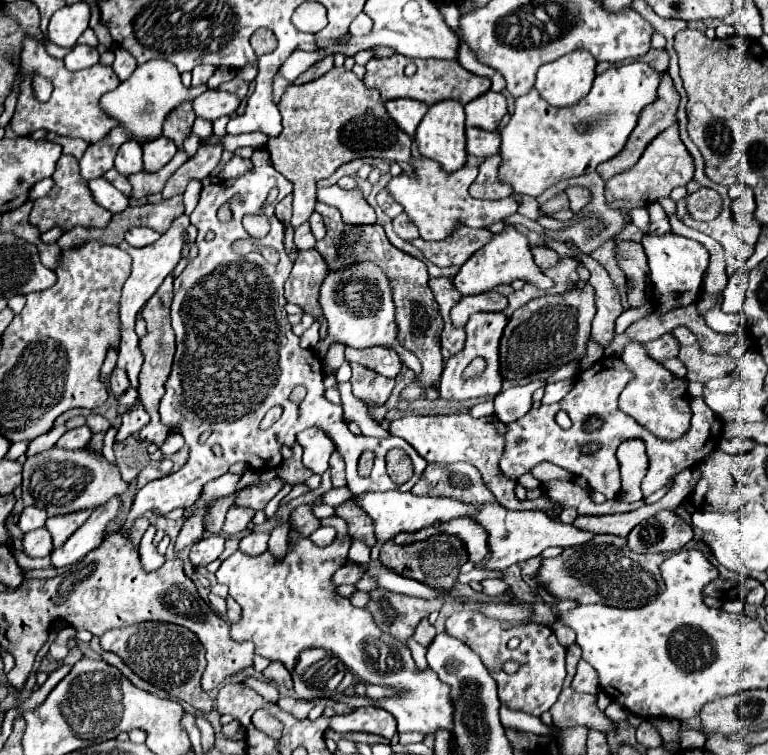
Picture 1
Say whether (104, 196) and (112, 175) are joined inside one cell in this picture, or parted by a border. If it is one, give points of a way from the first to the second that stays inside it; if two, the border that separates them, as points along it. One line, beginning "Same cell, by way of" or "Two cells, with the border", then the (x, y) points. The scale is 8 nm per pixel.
Two cells, with the border (103, 177), (105, 178), (105, 180), (111, 182), (111, 184), (113, 184), (113, 186), (115, 186), (117, 190), (123, 192), (125, 196), (130, 197)

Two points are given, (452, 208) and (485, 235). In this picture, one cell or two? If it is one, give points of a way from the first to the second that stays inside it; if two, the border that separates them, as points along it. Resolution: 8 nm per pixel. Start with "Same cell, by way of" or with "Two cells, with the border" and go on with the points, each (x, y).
Two cells, with the border (421, 237), (423, 240), (439, 241), (444, 240), (447, 236), (454, 235), (455, 230), (458, 230), (460, 227), (487, 229)

